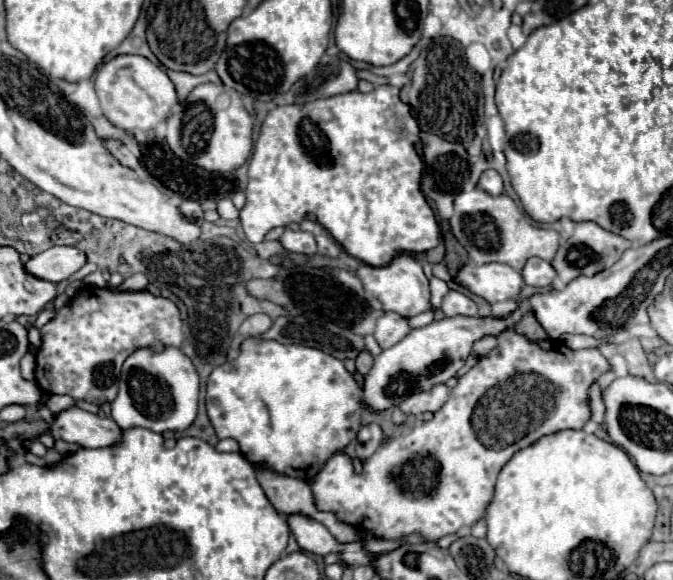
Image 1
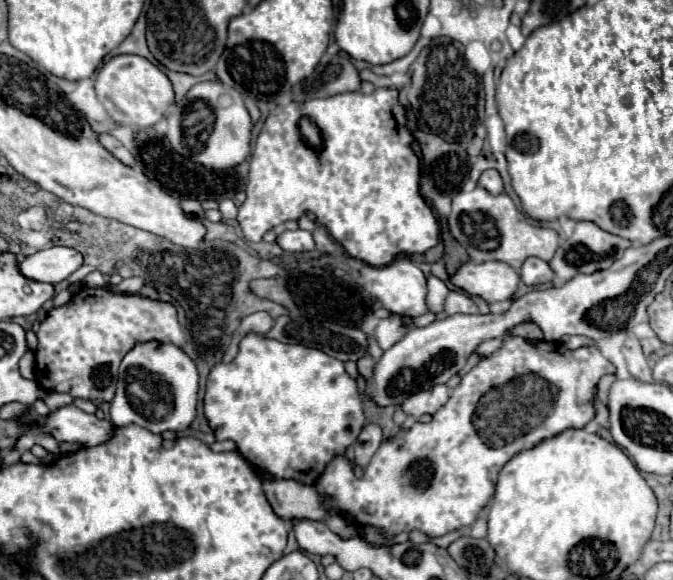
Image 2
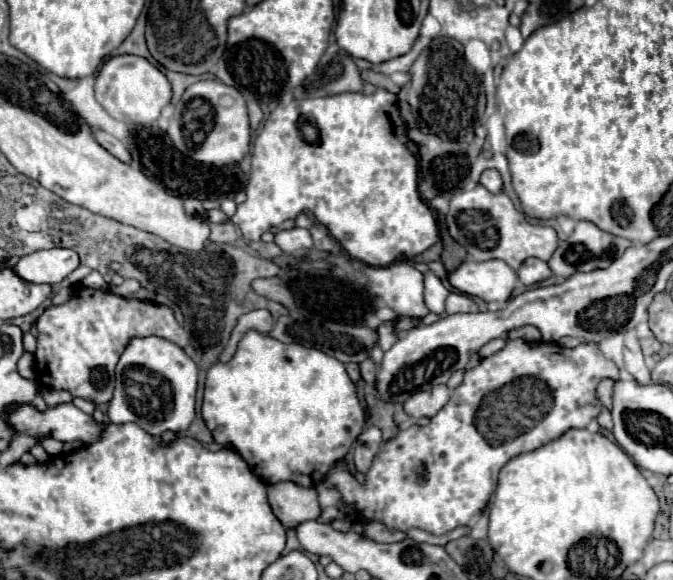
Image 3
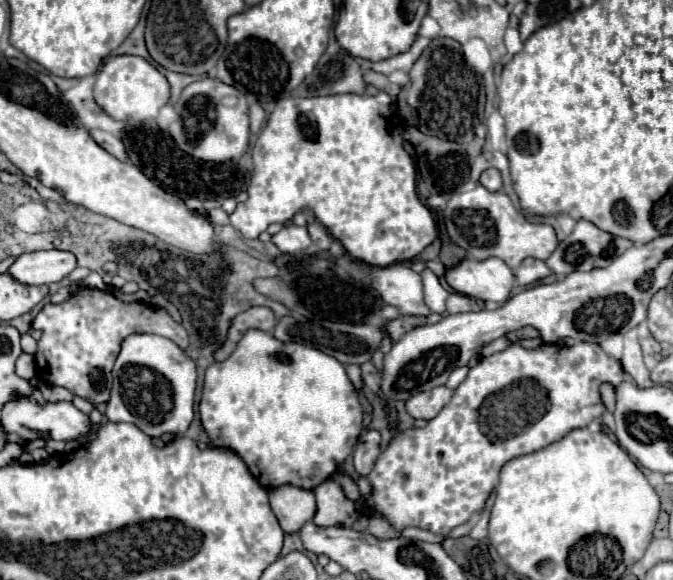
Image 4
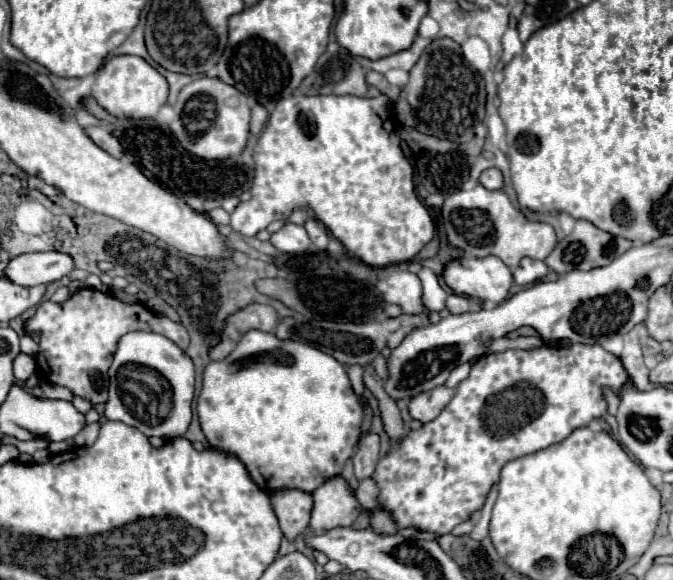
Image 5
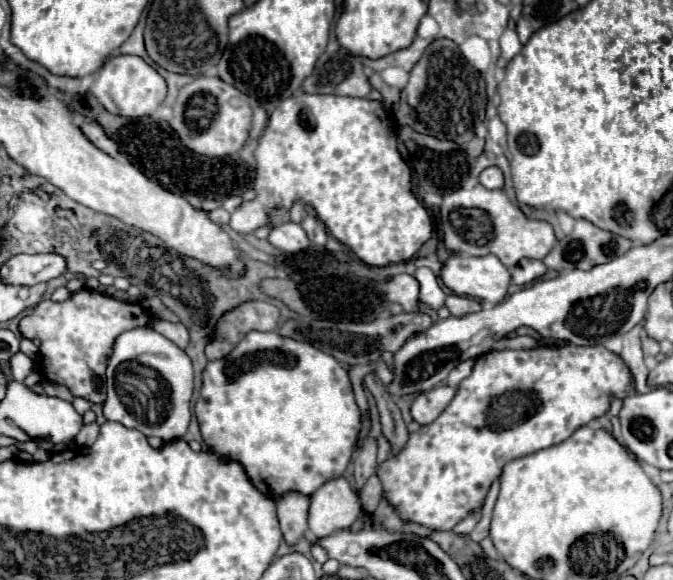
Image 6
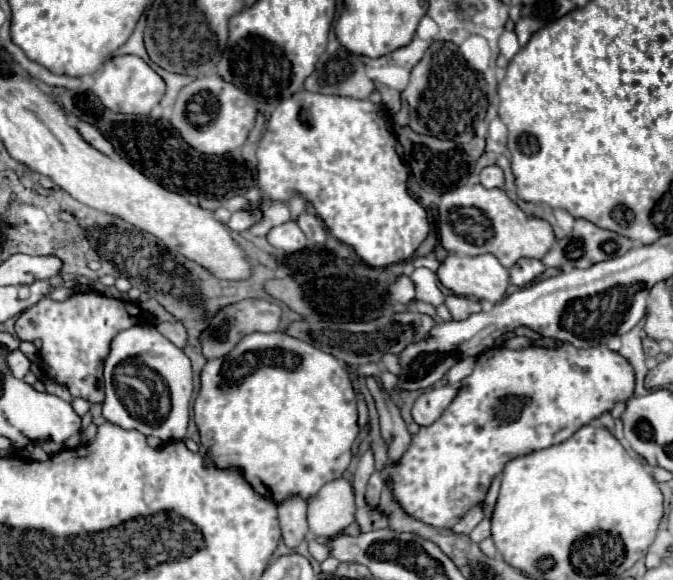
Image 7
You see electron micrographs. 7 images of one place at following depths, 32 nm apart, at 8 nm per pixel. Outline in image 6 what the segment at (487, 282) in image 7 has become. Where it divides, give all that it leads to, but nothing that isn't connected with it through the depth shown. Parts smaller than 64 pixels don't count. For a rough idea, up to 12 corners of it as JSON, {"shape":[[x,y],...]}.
{"shape":[[452,254],[440,272],[458,296],[498,304],[512,282],[496,256]]}

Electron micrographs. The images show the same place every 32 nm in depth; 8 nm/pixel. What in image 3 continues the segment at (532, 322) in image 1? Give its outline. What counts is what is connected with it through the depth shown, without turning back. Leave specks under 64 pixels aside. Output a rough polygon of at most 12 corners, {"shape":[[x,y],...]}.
{"shape":[[530,324],[510,330],[510,338],[528,342],[542,340],[536,326]]}

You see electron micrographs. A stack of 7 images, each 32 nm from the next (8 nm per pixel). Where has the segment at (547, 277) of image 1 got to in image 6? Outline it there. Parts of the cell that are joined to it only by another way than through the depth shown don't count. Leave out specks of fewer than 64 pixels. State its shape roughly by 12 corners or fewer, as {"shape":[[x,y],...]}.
{"shape":[[520,260],[512,268],[512,282],[530,284],[546,274],[542,260]]}

